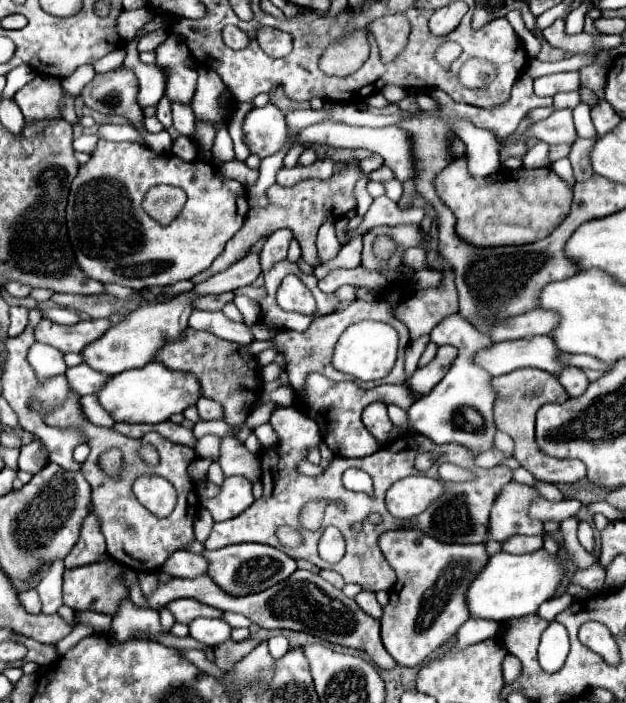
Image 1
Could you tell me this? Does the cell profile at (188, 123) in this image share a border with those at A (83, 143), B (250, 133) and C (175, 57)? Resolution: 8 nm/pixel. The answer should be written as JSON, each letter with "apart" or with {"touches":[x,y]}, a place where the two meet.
{"A":"apart","B":"apart","C":{"touches":[181,102]}}

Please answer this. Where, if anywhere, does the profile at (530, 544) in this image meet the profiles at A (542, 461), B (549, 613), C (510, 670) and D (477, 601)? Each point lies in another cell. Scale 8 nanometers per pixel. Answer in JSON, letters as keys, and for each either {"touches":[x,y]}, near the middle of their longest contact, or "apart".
{"A":"apart","B":"apart","C":"apart","D":{"touches":[521,553]}}

